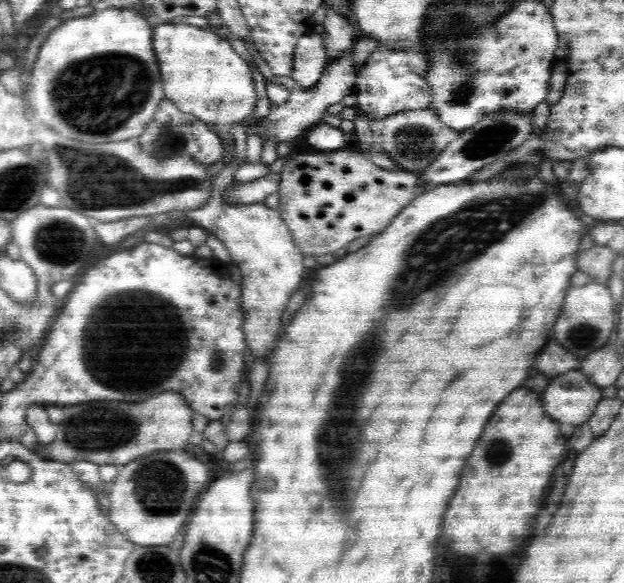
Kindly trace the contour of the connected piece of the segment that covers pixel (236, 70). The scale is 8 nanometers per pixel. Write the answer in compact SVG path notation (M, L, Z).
M161 23L153 29L153 50L160 68L164 95L179 111L203 120L209 130L213 130L213 124L229 134L239 134L244 130L247 124L245 120L248 120L249 114L257 106L256 89L251 77L252 67L235 52L227 39L191 24Z

